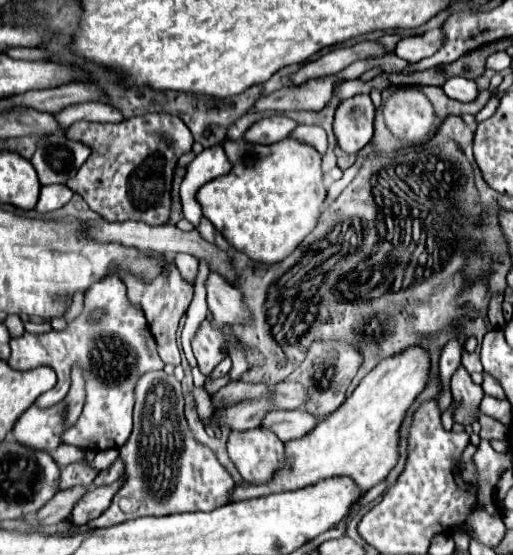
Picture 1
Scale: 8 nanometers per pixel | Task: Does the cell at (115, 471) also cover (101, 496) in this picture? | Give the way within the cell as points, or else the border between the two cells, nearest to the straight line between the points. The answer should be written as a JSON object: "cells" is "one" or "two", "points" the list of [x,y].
{"cells":"two","points":[[92,486],[107,486],[116,483],[120,478],[123,477]]}

